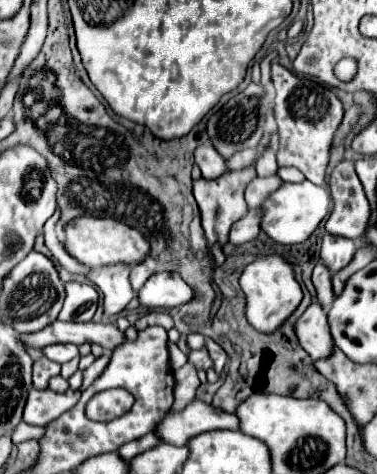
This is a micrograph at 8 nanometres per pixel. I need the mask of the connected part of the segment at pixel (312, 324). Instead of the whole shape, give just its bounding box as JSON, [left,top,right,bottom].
[295,301,333,361]

